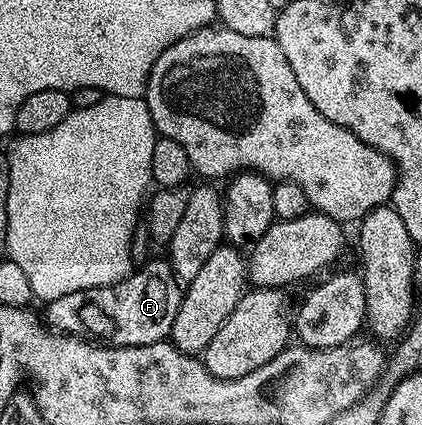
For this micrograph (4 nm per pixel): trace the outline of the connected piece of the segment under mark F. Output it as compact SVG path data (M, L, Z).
M147 260L145 265L135 268L126 280L114 285L60 295L60 299L45 306L45 324L59 333L69 333L95 343L103 341L107 345L140 347L167 340L172 323L176 323L176 311L180 311L184 289L174 276L169 260L154 260Z

